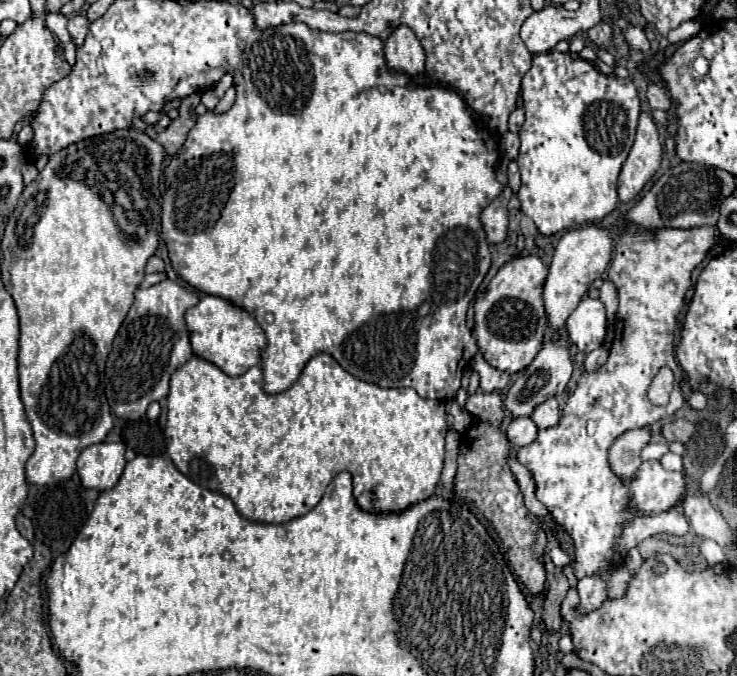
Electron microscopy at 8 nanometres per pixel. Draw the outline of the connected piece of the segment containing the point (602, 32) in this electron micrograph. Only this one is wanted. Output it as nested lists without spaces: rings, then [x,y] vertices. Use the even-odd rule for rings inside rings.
[[[599,22],[597,26],[587,30],[587,38],[597,46],[597,48],[609,48],[615,44],[613,40],[613,28],[605,22]]]

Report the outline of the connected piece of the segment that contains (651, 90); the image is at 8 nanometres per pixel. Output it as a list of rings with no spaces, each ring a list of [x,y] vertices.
[[[649,84],[647,86],[645,100],[647,100],[647,104],[649,104],[651,110],[655,110],[655,108],[657,110],[669,110],[671,108],[671,100],[669,100],[667,92],[661,86],[657,86],[657,84]]]

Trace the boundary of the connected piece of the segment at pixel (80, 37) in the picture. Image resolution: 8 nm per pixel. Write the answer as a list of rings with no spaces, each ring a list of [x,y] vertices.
[[[83,14],[71,16],[69,22],[67,22],[67,30],[69,30],[71,36],[75,38],[77,46],[81,46],[81,42],[85,40],[85,34],[87,34],[87,30],[89,30],[89,20],[87,20]]]

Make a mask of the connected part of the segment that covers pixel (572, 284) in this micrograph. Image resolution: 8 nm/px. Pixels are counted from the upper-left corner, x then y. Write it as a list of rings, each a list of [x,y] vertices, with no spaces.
[[[595,224],[577,226],[573,230],[567,230],[561,240],[555,246],[555,254],[549,266],[549,274],[543,288],[543,302],[545,302],[545,314],[549,320],[549,326],[559,332],[565,328],[565,322],[569,314],[577,308],[589,286],[599,278],[607,268],[611,260],[611,236],[609,230],[599,228]]]

